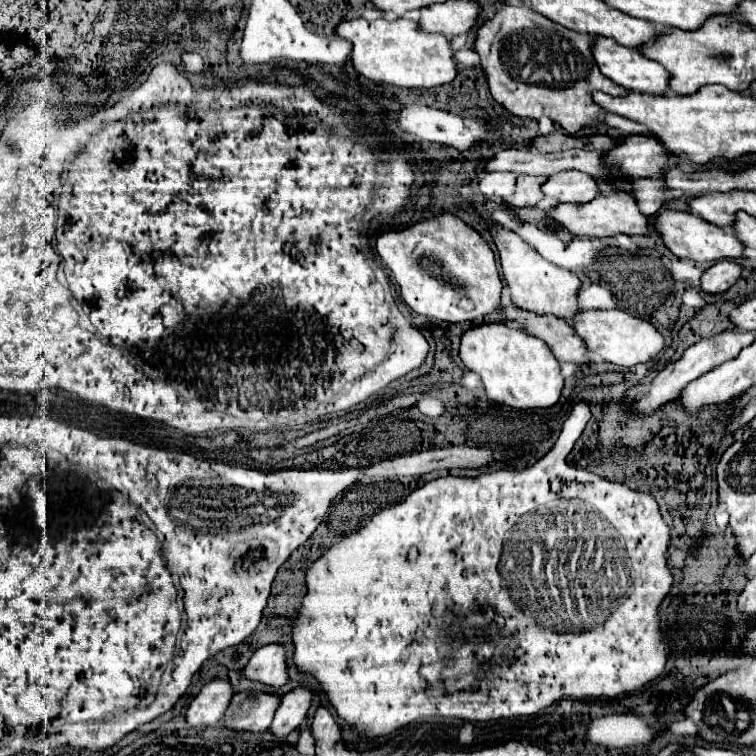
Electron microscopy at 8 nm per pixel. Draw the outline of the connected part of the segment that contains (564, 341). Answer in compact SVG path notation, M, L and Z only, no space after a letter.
M519 308L517 312L519 312L519 320L525 324L525 332L547 342L553 354L557 356L557 360L573 362L581 366L591 364L591 360L587 358L587 346L577 336L571 324L553 316L537 316L533 312L523 312Z

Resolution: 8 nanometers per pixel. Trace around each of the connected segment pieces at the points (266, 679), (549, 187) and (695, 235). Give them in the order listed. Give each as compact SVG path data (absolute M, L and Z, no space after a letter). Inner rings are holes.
M269 644L259 648L241 674L253 682L259 682L271 690L281 688L287 684L287 664L285 664L285 650L283 646Z
M577 170L551 176L549 182L543 186L543 190L545 196L553 196L559 202L571 202L571 204L585 204L599 196L597 180Z
M661 210L655 222L655 228L659 230L665 246L679 258L689 258L695 262L717 262L717 260L737 260L743 258L745 244L727 228L713 226L711 222L705 222L705 218L697 218L689 212L673 212L673 210Z

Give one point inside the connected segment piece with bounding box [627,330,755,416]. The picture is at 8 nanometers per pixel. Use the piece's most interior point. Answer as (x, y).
(707, 354)

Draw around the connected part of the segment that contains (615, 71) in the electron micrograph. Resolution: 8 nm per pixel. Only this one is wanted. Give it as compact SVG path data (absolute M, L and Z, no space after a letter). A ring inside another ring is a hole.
M597 38L595 46L593 46L593 56L599 64L599 70L607 78L611 78L615 84L619 84L627 90L633 90L633 92L643 92L643 94L667 94L669 72L661 64L657 64L655 60L645 58L639 50L621 46L609 38Z

